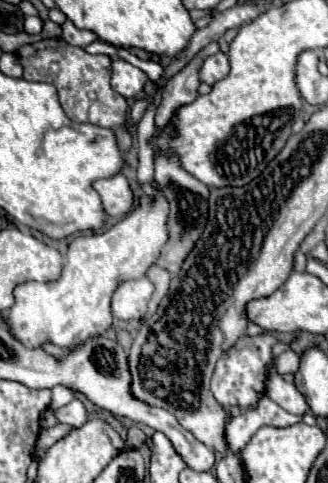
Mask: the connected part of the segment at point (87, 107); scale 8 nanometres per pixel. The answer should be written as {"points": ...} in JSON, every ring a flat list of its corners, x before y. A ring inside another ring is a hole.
{"points":[[40,39,30,45,22,45,16,51,26,81,50,83,58,89,64,113,76,123,94,123,100,127,116,129,126,123,128,103,110,87,112,61,108,55,90,55,80,47,68,45,64,39]]}

